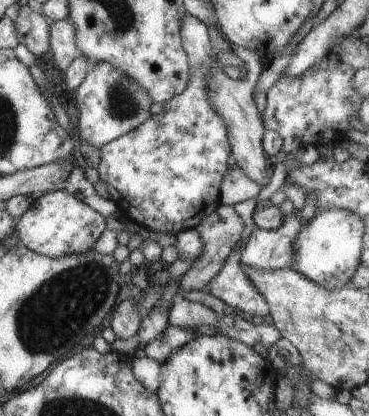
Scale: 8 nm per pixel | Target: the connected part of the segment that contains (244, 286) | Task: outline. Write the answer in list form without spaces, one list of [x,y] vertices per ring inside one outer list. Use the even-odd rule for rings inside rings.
[[[241,241],[227,256],[223,269],[204,287],[204,291],[221,299],[235,309],[238,314],[261,315],[270,313],[267,300],[254,288],[241,269],[241,254],[246,241]]]

